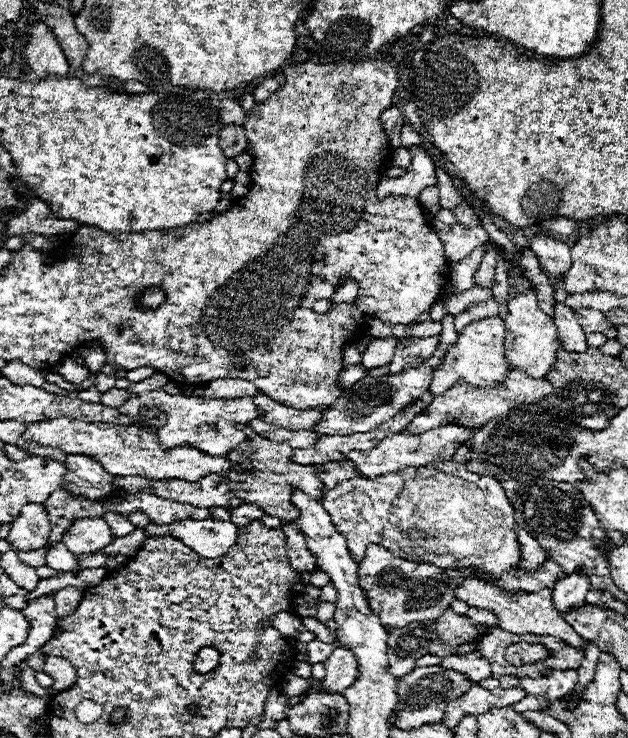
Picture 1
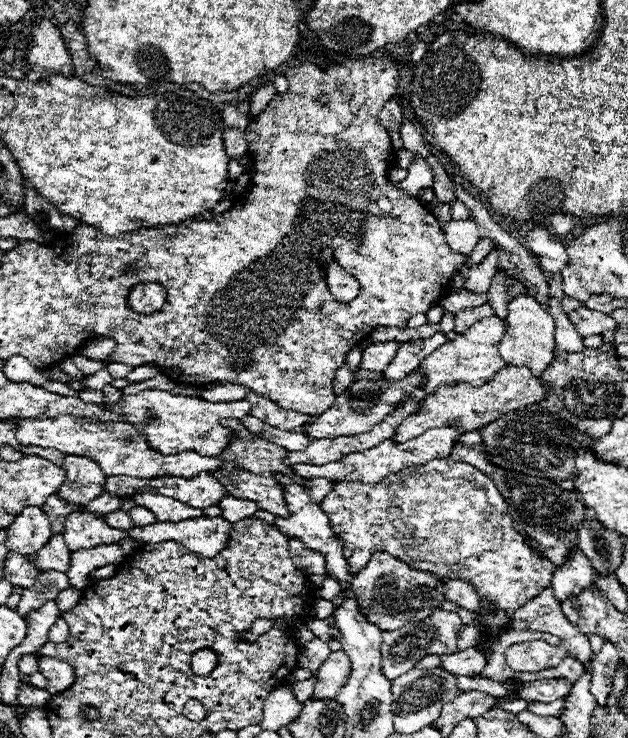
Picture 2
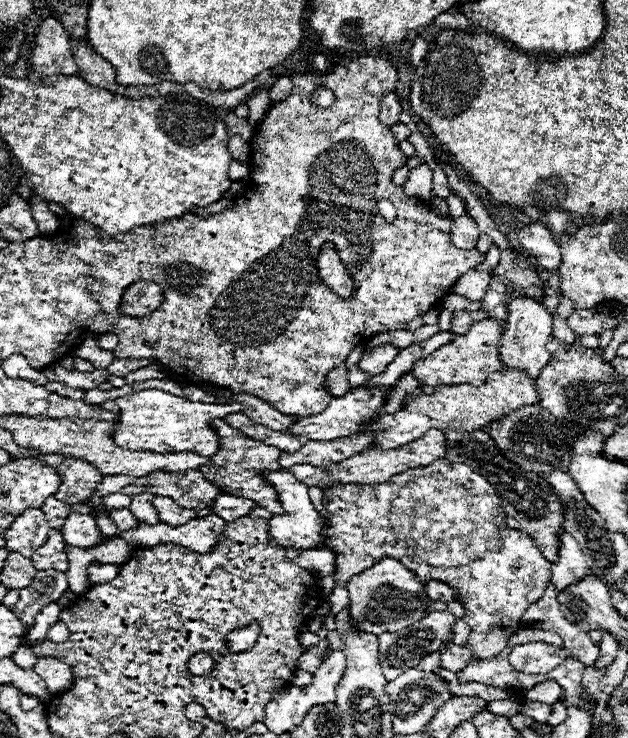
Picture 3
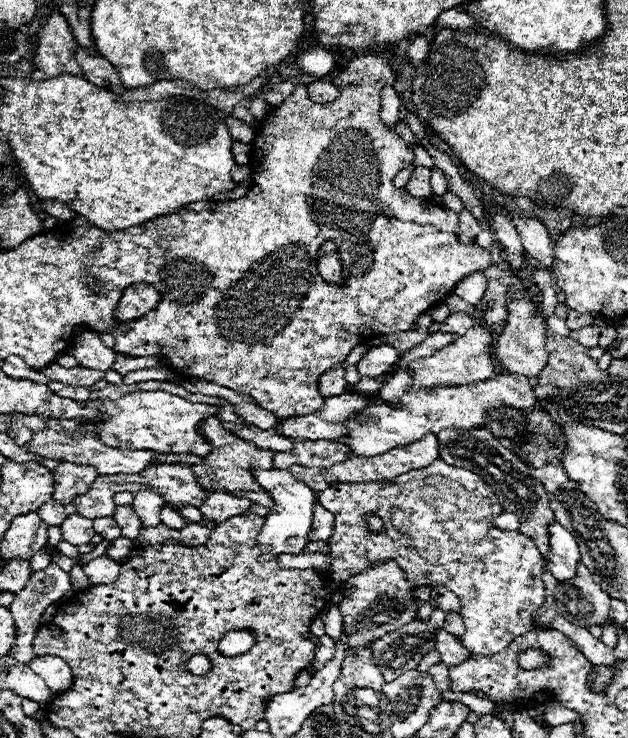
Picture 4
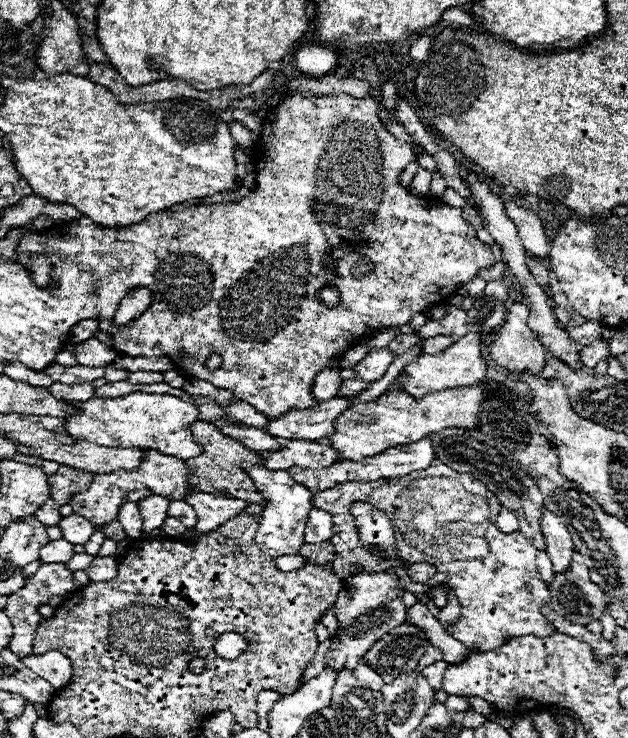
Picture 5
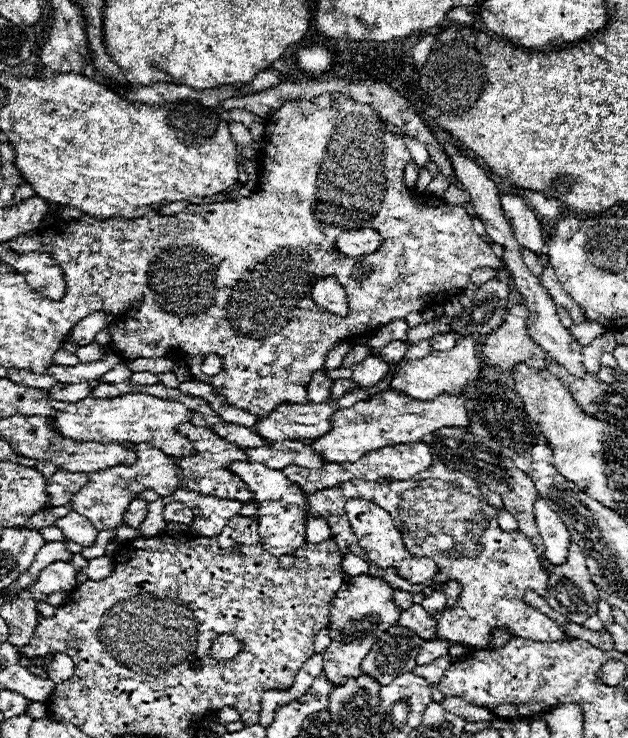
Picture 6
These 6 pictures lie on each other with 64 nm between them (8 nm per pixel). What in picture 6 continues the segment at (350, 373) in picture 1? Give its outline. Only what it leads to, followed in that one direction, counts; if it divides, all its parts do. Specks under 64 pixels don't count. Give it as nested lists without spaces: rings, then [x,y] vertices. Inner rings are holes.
[[[324,370],[314,372],[314,376],[310,378],[310,384],[308,384],[308,400],[326,402],[330,398],[330,388],[332,388],[332,380],[326,378]]]

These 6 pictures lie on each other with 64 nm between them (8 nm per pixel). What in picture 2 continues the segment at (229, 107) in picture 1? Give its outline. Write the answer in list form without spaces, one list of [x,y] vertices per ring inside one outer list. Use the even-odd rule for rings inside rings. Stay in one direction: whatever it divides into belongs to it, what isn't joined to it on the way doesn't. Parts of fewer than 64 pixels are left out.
[[[224,106],[222,116],[224,116],[224,126],[226,126],[226,128],[236,128],[236,130],[240,130],[242,134],[246,134],[248,116],[242,114],[242,112],[238,112],[236,106]]]

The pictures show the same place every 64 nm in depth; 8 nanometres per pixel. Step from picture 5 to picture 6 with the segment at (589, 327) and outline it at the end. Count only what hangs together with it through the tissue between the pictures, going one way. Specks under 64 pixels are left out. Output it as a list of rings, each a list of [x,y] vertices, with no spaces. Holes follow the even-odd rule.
[[[582,322],[582,324],[576,324],[570,328],[572,336],[576,336],[576,340],[582,344],[582,346],[588,346],[594,338],[602,336],[604,334],[604,328],[596,322]]]

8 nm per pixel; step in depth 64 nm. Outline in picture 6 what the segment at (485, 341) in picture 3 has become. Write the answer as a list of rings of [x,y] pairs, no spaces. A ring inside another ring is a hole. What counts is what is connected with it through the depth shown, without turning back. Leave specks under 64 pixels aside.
[[[466,338],[460,340],[452,350],[446,352],[432,352],[424,358],[416,358],[416,360],[406,360],[400,362],[396,366],[396,376],[392,376],[392,390],[398,390],[406,396],[412,396],[416,400],[432,400],[440,394],[456,394],[458,390],[462,390],[462,386],[476,378],[480,372],[480,360],[476,356],[476,344],[474,338]]]

